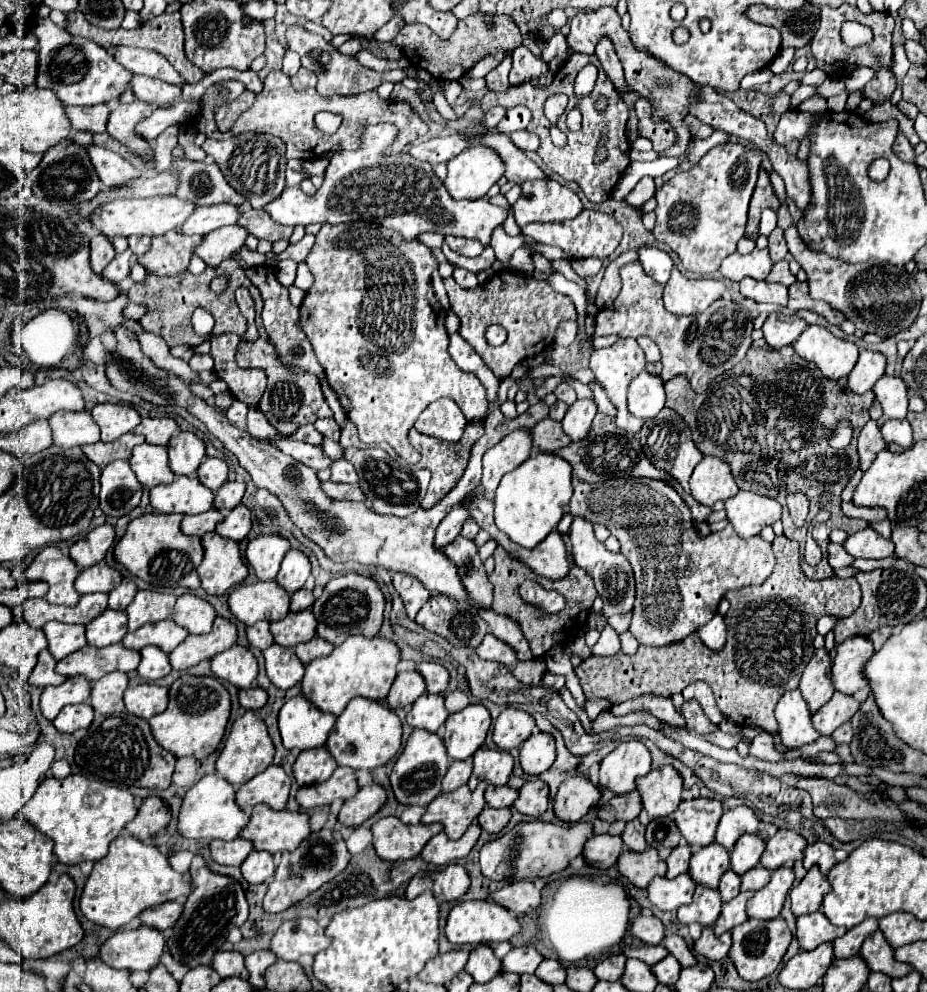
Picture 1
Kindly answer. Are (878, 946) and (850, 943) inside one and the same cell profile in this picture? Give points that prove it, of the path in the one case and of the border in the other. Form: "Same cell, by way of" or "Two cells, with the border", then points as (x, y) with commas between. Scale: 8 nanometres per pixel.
Two cells, with the border (861, 954), (862, 943), (864, 943), (864, 941), (868, 937), (870, 937), (872, 933), (875, 933), (879, 928)

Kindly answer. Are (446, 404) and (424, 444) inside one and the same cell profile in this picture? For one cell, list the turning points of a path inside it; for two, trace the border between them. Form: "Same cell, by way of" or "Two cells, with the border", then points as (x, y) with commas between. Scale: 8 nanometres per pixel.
Two cells, with the border (413, 428), (416, 428), (420, 433), (438, 437), (438, 439), (443, 439), (444, 441), (459, 441), (468, 423)

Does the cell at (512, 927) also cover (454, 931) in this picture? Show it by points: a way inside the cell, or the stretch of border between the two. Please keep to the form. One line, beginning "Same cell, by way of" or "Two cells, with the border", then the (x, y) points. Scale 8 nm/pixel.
Same cell, by way of (456, 927)

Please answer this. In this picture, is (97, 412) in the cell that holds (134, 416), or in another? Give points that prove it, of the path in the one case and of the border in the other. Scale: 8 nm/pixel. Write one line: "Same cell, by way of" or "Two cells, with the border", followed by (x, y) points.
Same cell, by way of (131, 423)

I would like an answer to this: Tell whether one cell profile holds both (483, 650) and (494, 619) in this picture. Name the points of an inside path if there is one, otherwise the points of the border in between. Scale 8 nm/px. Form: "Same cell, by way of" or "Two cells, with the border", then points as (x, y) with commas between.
Two cells, with the border (489, 632), (492, 632), (496, 637), (498, 637), (498, 639), (505, 641), (508, 645), (511, 645), (516, 650), (519, 660)

